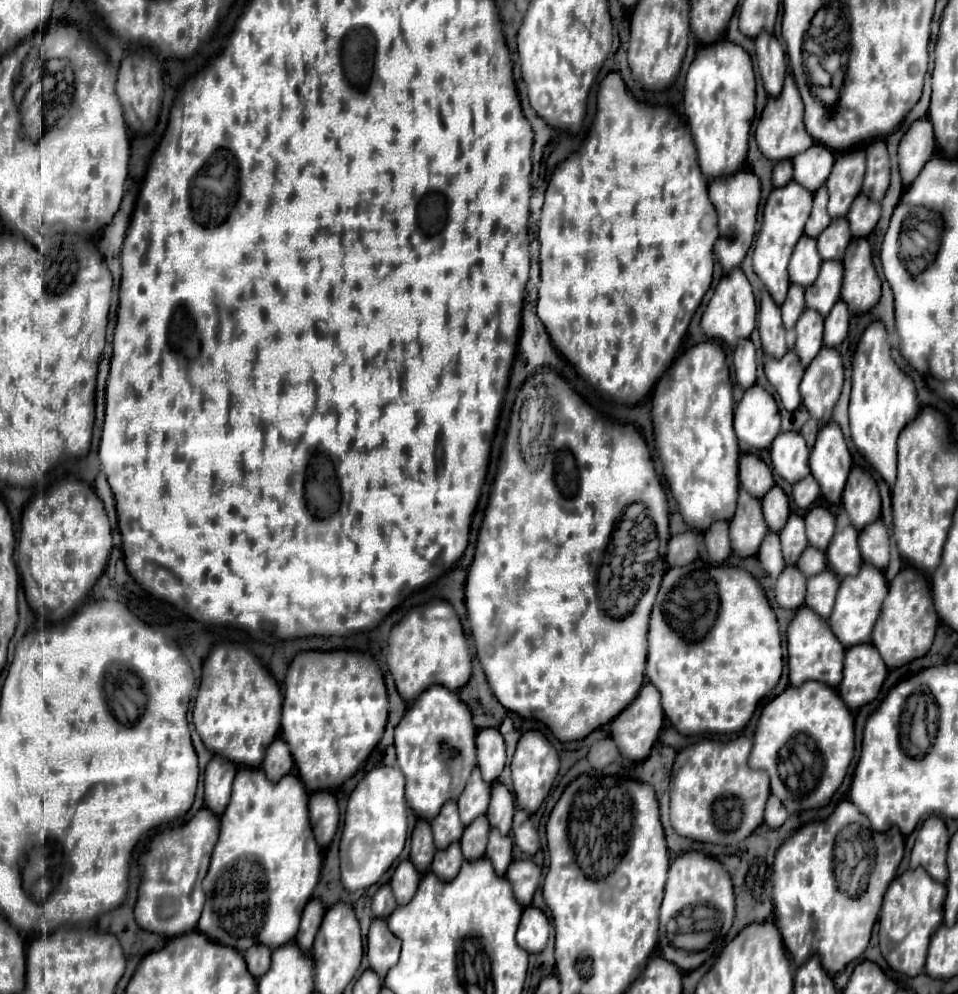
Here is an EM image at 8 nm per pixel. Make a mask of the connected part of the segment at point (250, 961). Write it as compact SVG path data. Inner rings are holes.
M254 943L246 953L244 953L244 959L246 959L246 965L250 967L250 973L254 977L260 977L268 971L270 967L270 947L266 947L264 943Z

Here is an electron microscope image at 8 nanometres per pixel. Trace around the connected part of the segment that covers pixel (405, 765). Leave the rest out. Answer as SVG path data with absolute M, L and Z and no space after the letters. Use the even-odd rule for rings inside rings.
M432 685L422 691L404 711L394 729L394 747L398 767L406 777L406 801L418 817L430 821L446 801L458 799L476 765L474 739L476 727L470 707L460 701L458 693L442 685Z

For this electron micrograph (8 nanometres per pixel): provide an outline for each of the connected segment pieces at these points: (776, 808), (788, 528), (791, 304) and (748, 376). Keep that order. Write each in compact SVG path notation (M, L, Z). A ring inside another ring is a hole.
M770 795L768 803L766 803L766 813L764 813L764 821L770 827L780 827L788 817L786 807L782 807L782 803L778 803L778 799L774 799L774 795Z
M790 515L784 529L780 531L780 543L786 563L796 563L800 553L806 549L808 539L804 533L804 519L800 515Z
M792 283L788 289L788 297L782 303L782 321L786 329L792 329L798 321L798 315L804 311L804 287Z
M742 339L738 347L734 347L734 373L736 381L742 385L742 389L748 389L756 381L756 351L750 339Z

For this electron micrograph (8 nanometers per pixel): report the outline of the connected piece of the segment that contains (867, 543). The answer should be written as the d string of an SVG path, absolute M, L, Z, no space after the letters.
M878 519L878 523L870 523L870 527L866 527L866 531L860 531L858 535L858 543L860 543L860 553L862 553L862 561L870 563L878 569L886 569L890 553L888 553L888 529L884 527L882 519Z

